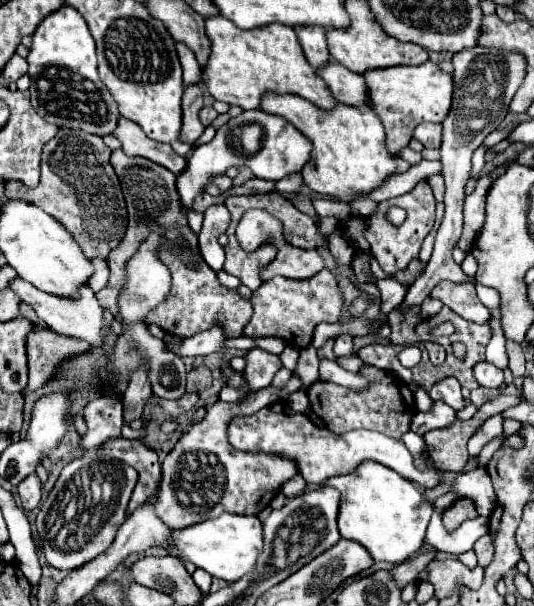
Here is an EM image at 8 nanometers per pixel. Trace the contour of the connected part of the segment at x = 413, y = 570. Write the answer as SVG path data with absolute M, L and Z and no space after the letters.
M419 553L417 557L405 561L405 563L399 563L395 565L393 569L389 569L389 573L393 575L395 583L399 589L403 589L407 583L413 583L417 581L419 573L427 567L427 563L433 559L433 553Z

